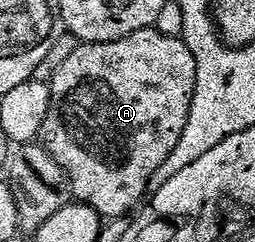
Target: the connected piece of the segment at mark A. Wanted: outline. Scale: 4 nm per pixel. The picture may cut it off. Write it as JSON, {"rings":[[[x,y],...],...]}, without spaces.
{"rings":[[[152,26],[130,32],[118,40],[80,42],[76,45],[74,52],[70,52],[69,58],[59,66],[58,72],[54,72],[51,82],[48,83],[50,108],[46,112],[46,120],[42,120],[42,128],[38,135],[44,149],[48,150],[50,156],[54,156],[56,163],[63,168],[67,185],[70,187],[71,197],[82,203],[83,206],[88,206],[104,220],[127,215],[131,211],[131,206],[140,197],[142,197],[141,199],[145,197],[148,181],[150,176],[154,176],[154,170],[158,168],[158,164],[162,164],[162,160],[166,160],[166,156],[170,156],[170,152],[174,152],[174,144],[178,144],[178,136],[182,136],[182,128],[186,128],[186,116],[190,112],[190,100],[194,96],[195,83],[196,61],[190,48],[186,48],[183,38],[166,36]]]}

